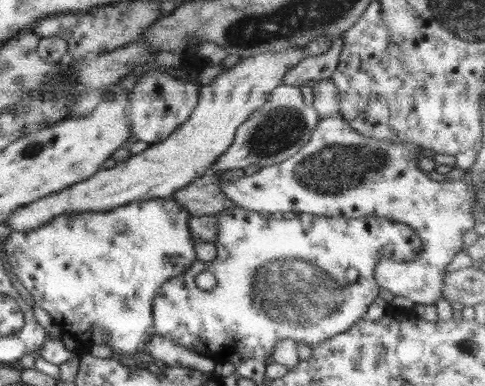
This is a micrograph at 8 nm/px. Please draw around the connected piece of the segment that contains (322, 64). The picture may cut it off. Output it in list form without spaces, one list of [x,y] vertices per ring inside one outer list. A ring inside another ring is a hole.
[[[340,35],[340,37],[334,39],[330,49],[325,53],[306,57],[296,64],[294,68],[287,70],[284,78],[282,78],[283,84],[302,88],[310,80],[330,79],[338,62],[340,62],[342,46],[344,46],[344,39],[343,35]]]

